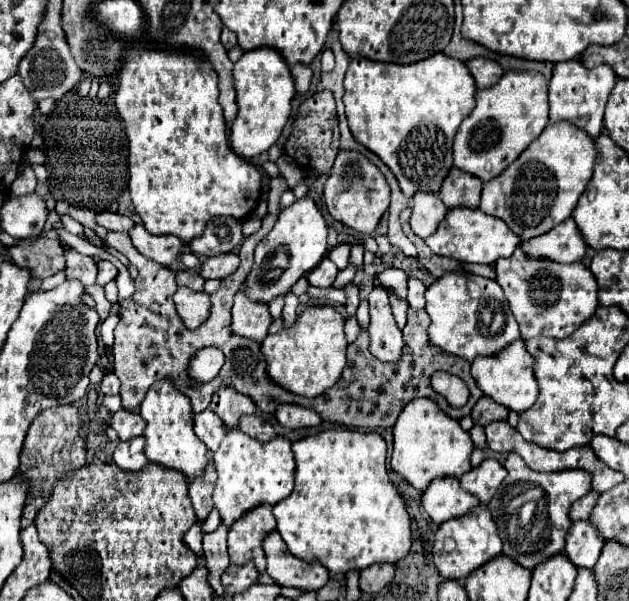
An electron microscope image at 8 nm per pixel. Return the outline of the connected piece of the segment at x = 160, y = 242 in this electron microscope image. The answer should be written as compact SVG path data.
M137 224L131 232L129 232L133 246L147 256L149 260L155 260L161 266L171 266L183 248L183 242L177 240L175 236L153 236L147 232L147 228L143 224Z

